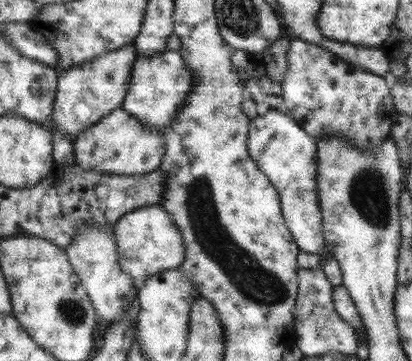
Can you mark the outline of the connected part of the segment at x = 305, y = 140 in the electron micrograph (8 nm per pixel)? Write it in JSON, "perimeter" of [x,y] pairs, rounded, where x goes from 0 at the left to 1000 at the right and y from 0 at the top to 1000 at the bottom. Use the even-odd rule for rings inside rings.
{"perimeter":[[[684,296],[653,302],[643,319],[607,330],[600,391],[607,435],[672,524],[687,615],[706,643],[711,668],[735,698],[796,704],[772,554],[769,391],[769,380],[750,377]]]}

